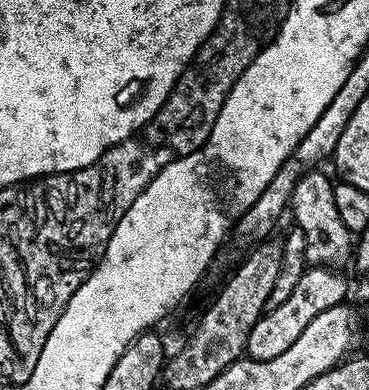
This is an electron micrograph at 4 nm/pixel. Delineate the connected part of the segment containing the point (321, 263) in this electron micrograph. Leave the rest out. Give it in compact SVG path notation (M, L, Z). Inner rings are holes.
M323 169L307 171L301 177L301 181L297 181L289 208L290 214L295 214L295 223L303 234L303 244L301 244L303 258L313 267L334 268L339 265L335 263L343 263L346 259L348 262L353 251L353 233L345 229L337 213L337 204L333 202L335 183L332 176L328 175Z

